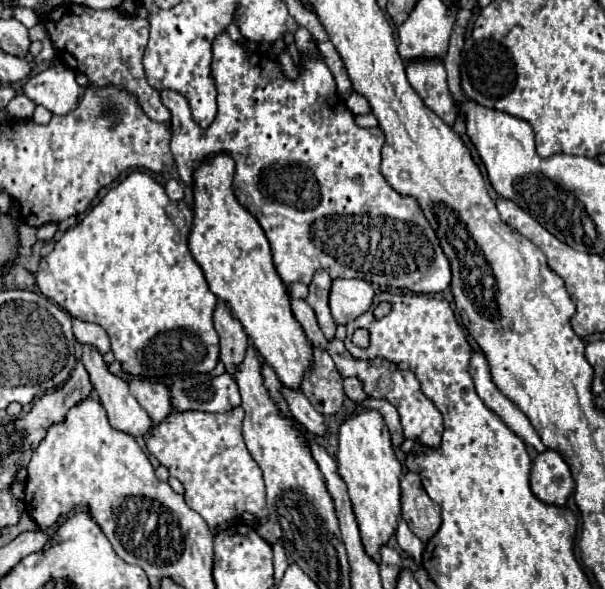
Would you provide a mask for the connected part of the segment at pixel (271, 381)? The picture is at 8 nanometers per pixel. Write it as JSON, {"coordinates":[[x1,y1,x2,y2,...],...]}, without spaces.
{"coordinates":[[264,364,264,366,262,366,262,376,264,376,264,384,266,384,266,388,270,390,270,394,272,394,272,398,274,398,276,402,278,402,278,406,280,406,280,410,282,410,284,414,290,414,290,412,288,412,288,406,284,404,284,398,280,396,280,388,282,388,280,384,282,384,282,382,278,380,278,376,276,376,276,372,274,372,274,370,272,370,272,368,268,366,268,364]]}

